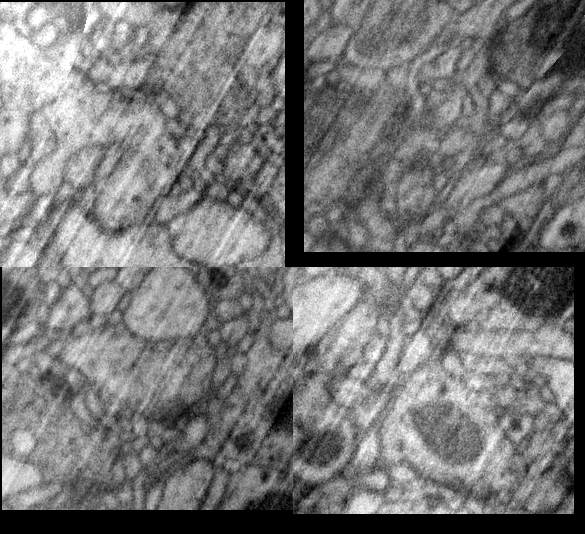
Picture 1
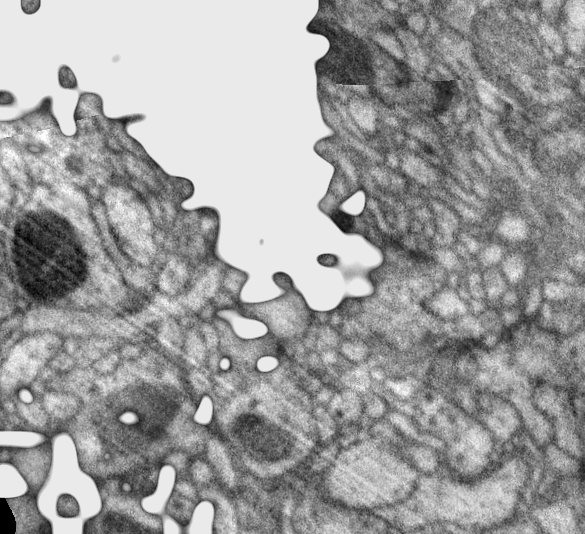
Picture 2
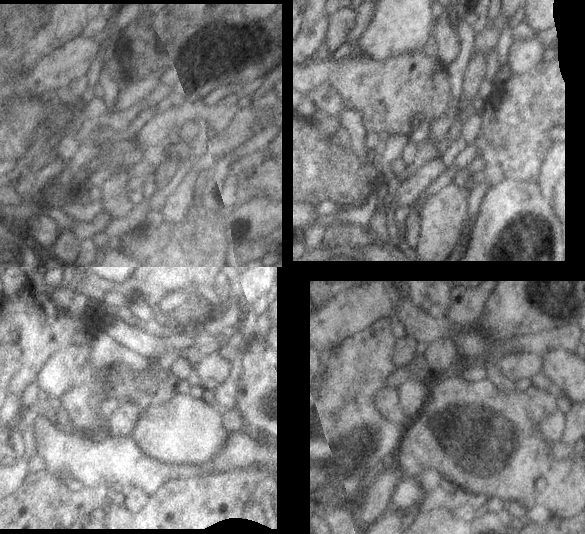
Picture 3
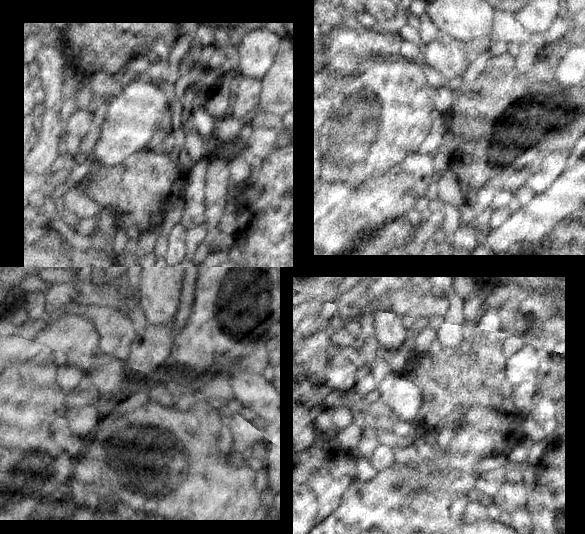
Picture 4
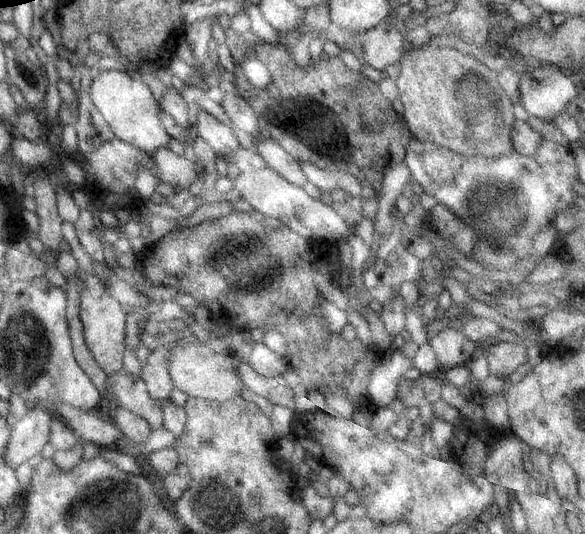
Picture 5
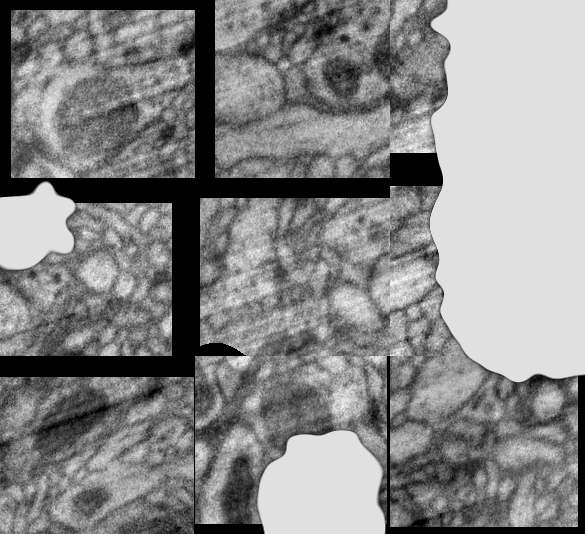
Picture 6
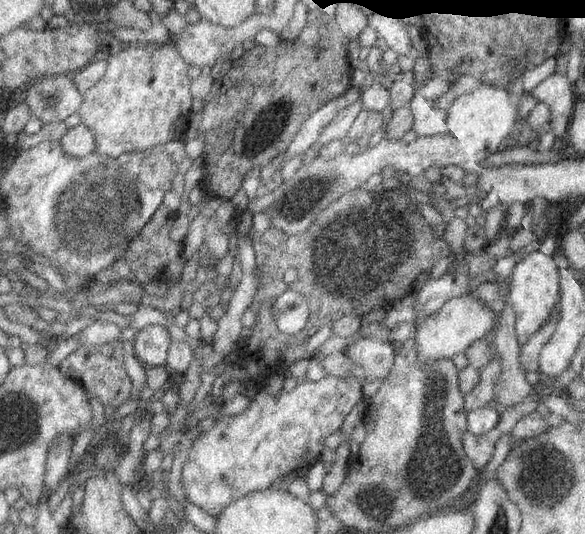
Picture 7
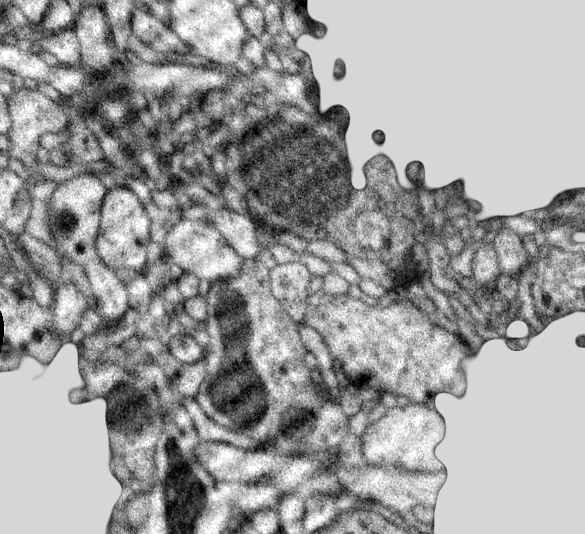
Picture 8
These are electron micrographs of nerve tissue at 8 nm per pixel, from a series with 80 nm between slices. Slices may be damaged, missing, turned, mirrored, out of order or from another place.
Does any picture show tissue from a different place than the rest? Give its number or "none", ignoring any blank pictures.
none

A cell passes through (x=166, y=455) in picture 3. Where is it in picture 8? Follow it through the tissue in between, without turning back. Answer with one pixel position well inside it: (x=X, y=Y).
(x=409, y=437)

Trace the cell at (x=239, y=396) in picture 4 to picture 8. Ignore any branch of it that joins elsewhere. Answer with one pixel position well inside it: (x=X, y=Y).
(x=68, y=307)

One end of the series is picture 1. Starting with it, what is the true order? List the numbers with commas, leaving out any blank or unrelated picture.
1, 2, 3, 4, 5, 6, 7, 8

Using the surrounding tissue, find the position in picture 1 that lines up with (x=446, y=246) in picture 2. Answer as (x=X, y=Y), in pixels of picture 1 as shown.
(x=460, y=247)

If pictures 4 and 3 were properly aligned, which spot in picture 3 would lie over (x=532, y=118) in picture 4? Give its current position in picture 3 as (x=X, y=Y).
(x=216, y=49)

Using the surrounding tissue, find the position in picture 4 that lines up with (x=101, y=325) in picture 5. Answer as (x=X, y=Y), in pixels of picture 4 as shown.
(x=163, y=284)

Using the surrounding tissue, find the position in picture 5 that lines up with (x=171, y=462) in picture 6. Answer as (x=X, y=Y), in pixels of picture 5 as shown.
(x=219, y=167)

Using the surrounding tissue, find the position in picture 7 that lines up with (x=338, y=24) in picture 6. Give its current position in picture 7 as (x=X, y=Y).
(x=365, y=451)

